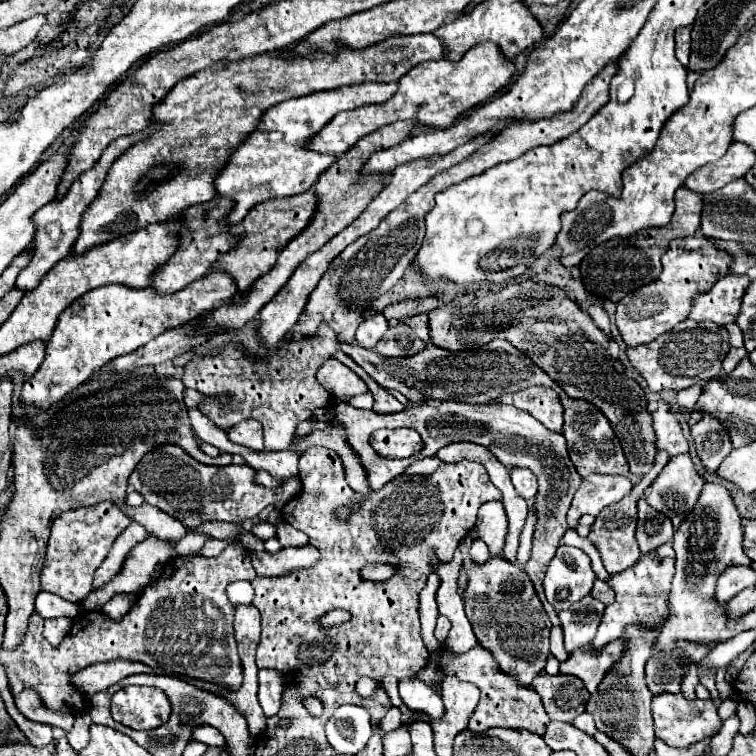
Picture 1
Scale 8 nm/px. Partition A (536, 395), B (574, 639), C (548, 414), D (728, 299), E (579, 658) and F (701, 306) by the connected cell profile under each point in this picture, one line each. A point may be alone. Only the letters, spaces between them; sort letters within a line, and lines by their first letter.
A C
B
D F
E

